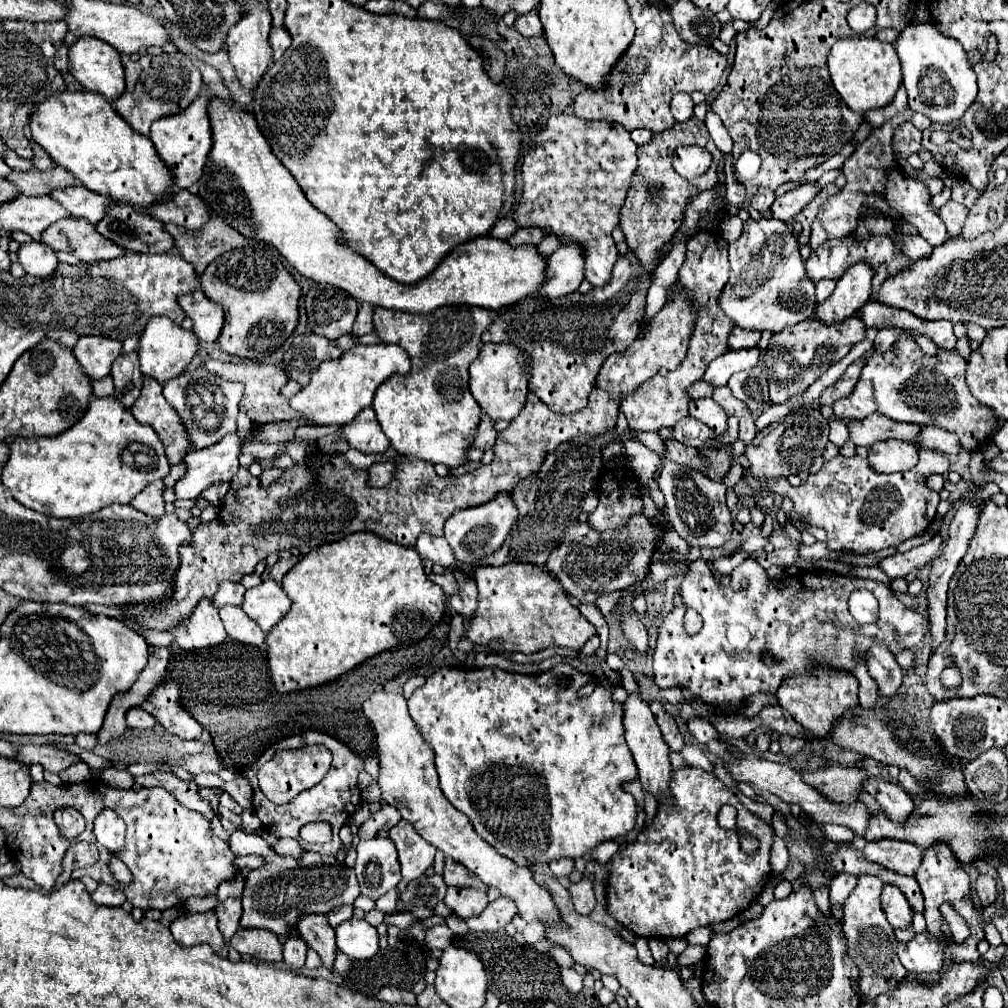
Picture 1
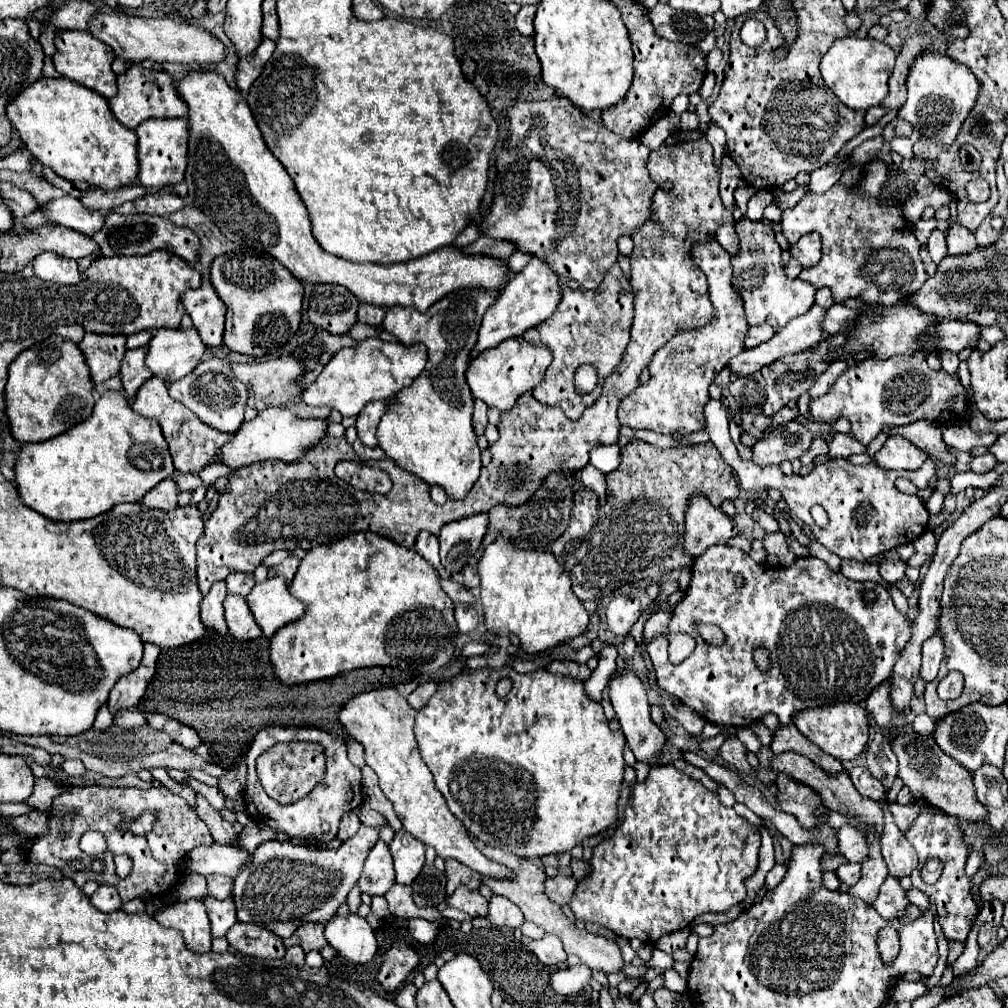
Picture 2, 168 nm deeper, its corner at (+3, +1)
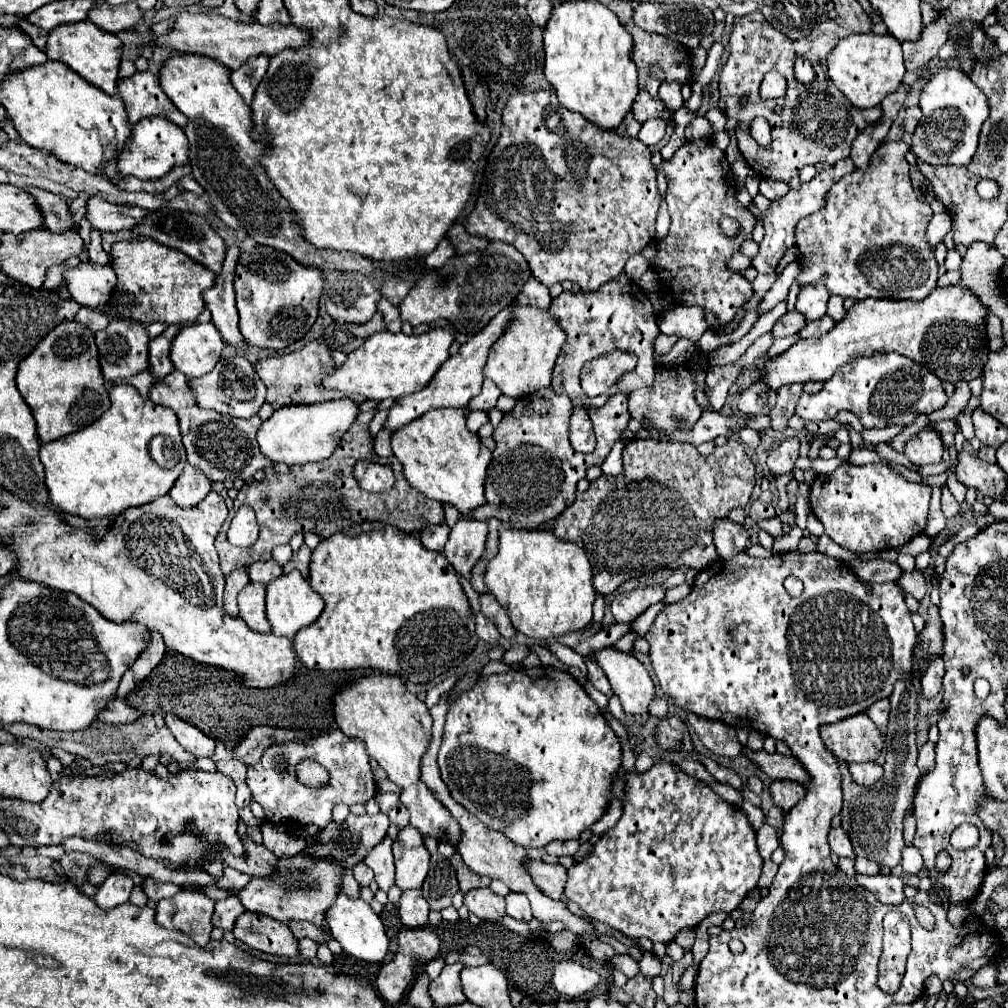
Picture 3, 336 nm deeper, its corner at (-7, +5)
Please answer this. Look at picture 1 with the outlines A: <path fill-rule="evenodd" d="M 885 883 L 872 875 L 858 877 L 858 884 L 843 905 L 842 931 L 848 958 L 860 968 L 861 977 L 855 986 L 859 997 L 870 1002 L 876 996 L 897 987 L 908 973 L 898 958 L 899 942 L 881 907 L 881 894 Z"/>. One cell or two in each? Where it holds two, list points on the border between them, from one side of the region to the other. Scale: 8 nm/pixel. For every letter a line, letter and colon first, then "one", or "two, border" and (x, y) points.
A: one

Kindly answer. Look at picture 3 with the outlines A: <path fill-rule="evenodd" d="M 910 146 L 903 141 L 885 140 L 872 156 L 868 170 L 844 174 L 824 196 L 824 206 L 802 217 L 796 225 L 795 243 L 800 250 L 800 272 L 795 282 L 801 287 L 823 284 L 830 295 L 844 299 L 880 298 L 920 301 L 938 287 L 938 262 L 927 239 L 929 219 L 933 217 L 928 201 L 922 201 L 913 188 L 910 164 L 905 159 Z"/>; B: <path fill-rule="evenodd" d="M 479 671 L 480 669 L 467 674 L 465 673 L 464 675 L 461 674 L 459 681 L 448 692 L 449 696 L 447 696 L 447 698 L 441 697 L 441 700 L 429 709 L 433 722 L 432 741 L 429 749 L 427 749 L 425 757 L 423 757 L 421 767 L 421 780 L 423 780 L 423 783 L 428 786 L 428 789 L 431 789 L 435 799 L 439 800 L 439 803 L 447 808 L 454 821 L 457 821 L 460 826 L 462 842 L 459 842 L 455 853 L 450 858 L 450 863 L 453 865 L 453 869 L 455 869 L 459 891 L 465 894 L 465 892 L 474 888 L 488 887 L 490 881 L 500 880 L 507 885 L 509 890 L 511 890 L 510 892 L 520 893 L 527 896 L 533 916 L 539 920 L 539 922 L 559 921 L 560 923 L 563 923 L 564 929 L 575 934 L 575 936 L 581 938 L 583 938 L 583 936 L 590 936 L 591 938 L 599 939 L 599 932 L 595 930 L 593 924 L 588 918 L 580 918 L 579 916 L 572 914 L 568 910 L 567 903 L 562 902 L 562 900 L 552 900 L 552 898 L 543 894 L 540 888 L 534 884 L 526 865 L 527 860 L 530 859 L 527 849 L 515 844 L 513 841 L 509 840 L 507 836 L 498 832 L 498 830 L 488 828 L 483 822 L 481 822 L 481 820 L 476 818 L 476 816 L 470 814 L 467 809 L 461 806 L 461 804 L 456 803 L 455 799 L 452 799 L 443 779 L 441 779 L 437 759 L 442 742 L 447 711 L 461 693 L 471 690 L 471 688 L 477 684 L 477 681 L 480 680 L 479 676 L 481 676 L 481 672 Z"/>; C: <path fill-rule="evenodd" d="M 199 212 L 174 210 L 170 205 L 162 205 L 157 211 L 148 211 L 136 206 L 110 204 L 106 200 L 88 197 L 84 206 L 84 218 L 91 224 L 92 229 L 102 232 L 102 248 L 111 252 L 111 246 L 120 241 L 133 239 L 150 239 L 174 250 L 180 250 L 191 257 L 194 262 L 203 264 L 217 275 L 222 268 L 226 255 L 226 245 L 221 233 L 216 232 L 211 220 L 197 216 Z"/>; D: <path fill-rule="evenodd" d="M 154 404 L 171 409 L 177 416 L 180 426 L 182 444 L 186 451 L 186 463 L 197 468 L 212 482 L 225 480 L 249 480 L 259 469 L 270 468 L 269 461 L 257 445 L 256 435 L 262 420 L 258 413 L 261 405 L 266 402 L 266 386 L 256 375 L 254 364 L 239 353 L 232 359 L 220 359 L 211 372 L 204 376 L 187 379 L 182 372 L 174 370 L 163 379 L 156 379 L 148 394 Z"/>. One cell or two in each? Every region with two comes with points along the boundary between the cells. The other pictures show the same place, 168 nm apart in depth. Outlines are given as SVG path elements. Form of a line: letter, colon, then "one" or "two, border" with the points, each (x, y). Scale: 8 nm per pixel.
A: one
B: two, border (457, 850), (460, 858), (466, 865), (480, 876), (486, 876), (490, 880)
C: two, border (148, 211), (130, 228), (102, 233)
D: two, border (188, 379), (190, 393), (201, 407), (234, 417), (247, 418), (257, 415)

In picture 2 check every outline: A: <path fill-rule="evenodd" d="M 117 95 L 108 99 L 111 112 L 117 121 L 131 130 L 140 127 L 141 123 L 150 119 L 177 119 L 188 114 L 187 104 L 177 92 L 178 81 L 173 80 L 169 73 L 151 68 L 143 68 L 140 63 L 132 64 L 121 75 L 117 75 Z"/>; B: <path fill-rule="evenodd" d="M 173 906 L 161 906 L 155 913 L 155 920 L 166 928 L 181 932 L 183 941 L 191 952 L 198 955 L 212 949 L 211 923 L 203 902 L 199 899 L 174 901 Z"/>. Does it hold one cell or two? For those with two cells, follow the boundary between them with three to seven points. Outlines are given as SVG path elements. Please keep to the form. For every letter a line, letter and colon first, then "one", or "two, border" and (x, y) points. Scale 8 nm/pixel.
A: one
B: one

